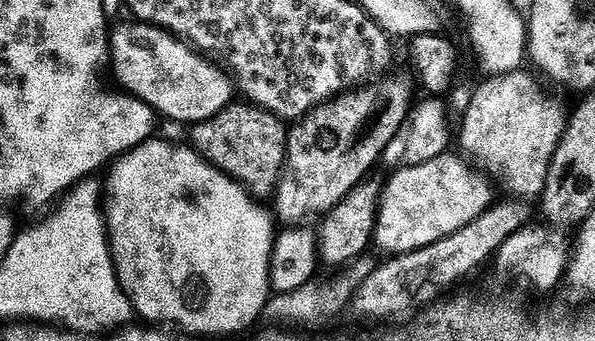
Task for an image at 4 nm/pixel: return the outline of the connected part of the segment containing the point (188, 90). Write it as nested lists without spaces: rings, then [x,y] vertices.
[[[141,22],[129,23],[123,28],[115,27],[112,32],[112,70],[114,68],[119,82],[123,84],[119,85],[129,95],[136,97],[137,100],[143,100],[159,117],[170,115],[172,119],[186,124],[185,126],[212,120],[216,114],[230,107],[235,99],[236,89],[229,75],[217,63],[211,62],[191,45],[179,40],[177,36],[171,36],[163,28]]]

